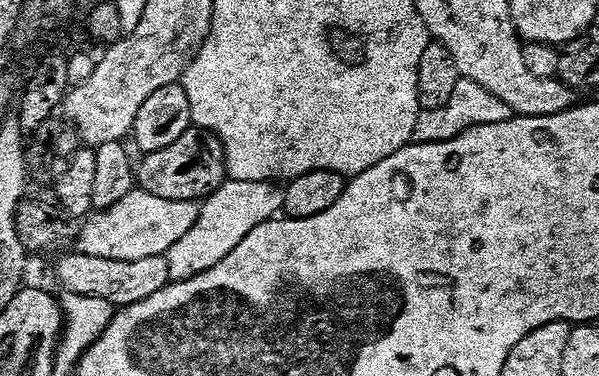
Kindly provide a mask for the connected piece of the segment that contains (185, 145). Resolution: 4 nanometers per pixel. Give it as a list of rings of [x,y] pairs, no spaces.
[[[203,127],[188,129],[186,135],[178,139],[178,143],[170,143],[170,147],[162,147],[162,151],[145,153],[139,159],[141,161],[138,161],[134,169],[135,180],[139,188],[159,199],[200,203],[229,180],[224,145],[220,142],[220,136]]]

